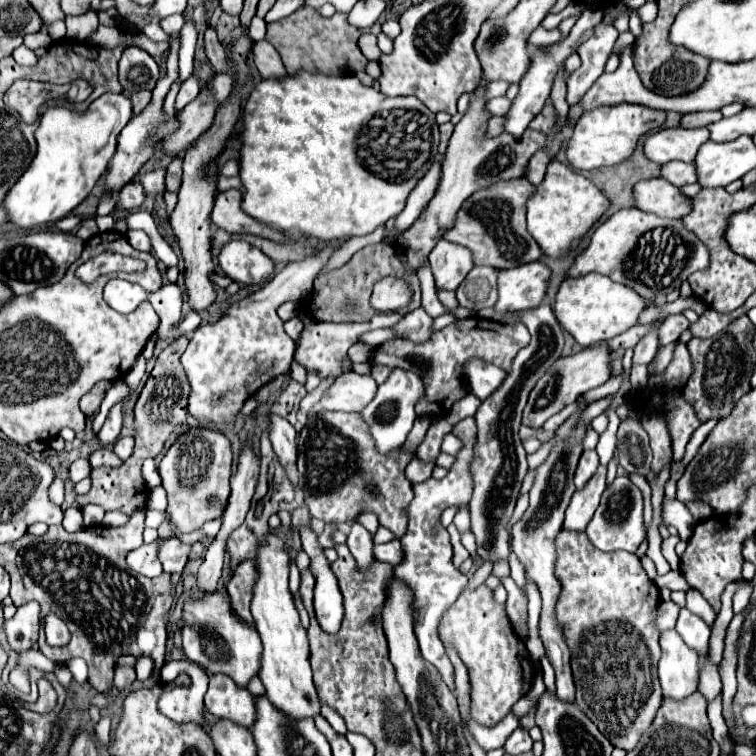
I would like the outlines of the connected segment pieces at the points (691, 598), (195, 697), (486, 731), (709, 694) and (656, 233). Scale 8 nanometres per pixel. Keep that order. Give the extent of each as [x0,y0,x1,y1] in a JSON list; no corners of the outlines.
[[685,589,715,625],[158,659,209,723],[467,713,519,751],[699,665,721,703],[567,207,709,299]]

